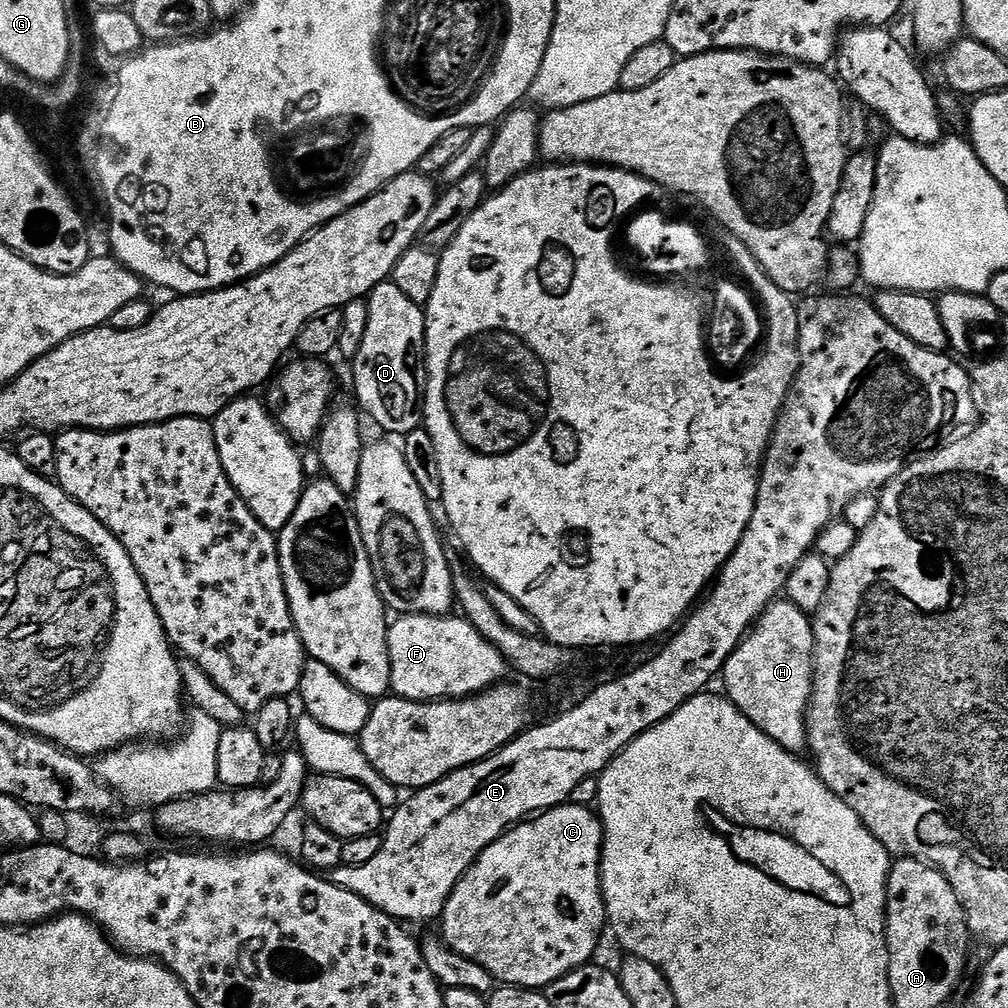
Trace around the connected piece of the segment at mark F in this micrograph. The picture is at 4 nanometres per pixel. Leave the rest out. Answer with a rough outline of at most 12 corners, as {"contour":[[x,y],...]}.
{"contour":[[454,614],[388,626],[391,691],[455,700],[503,681],[500,651]]}

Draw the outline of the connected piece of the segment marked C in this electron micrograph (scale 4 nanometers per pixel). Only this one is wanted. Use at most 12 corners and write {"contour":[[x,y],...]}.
{"contour":[[604,825],[511,827],[444,904],[448,947],[543,990],[606,928]]}

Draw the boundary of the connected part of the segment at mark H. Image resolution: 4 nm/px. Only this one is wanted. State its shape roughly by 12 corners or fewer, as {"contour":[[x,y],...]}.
{"contour":[[777,598],[730,654],[723,691],[793,754],[808,742],[809,613]]}

